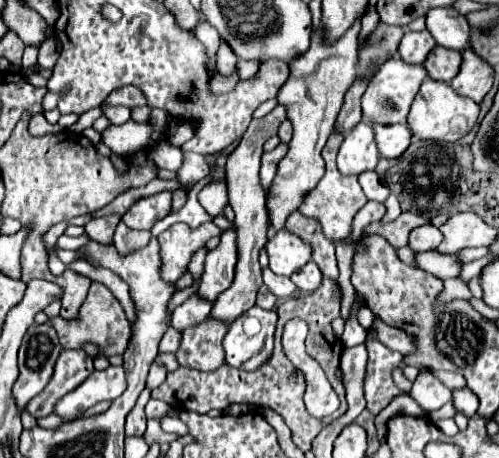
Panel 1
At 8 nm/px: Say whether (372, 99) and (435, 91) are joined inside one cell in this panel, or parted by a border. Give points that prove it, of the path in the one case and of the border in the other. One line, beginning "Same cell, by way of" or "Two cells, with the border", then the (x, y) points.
Two cells, with the border (406, 125), (411, 104), (417, 92), (419, 92), (421, 84), (428, 77)

